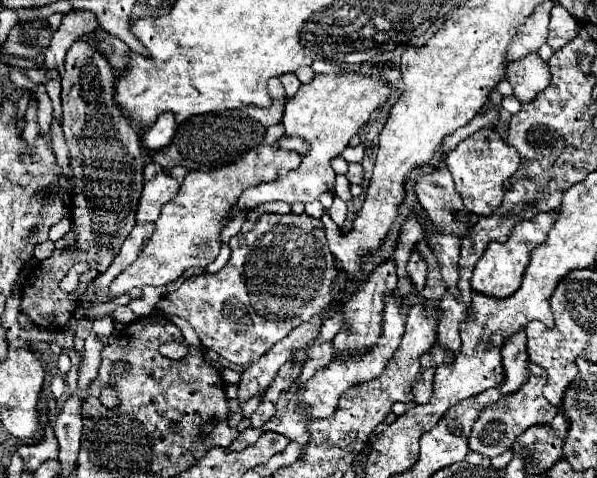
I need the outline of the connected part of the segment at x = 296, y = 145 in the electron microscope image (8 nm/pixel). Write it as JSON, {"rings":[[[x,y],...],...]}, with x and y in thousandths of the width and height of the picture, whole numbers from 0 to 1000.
{"rings":[[[467,291],[467,308],[477,308],[477,312],[487,312],[487,316],[497,316],[497,320],[511,322],[514,316],[514,303],[504,295],[504,291]]]}

